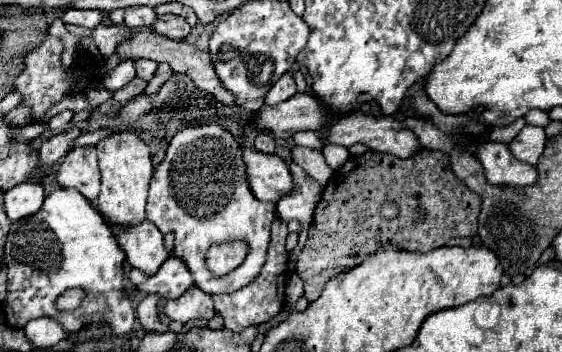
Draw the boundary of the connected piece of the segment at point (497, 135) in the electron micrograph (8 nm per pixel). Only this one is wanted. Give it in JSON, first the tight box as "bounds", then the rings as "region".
{"bounds":[490,119,526,143],"region":[[[516,119],[514,123],[506,125],[506,127],[494,127],[490,131],[490,139],[492,141],[500,141],[500,143],[510,143],[518,133],[520,129],[526,125],[526,119]]]}

